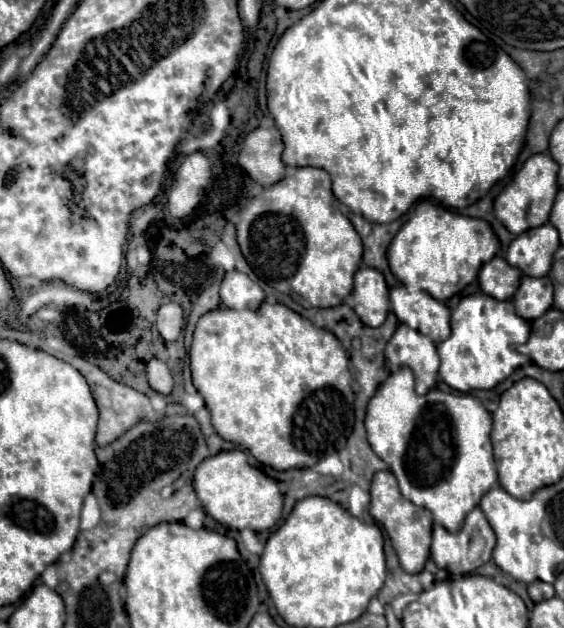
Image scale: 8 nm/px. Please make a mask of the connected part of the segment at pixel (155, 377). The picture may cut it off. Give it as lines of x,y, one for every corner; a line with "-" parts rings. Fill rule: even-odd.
150,359
146,365
146,375
148,375
148,383
154,391
158,391
162,395
168,395
172,391
172,375
164,361

